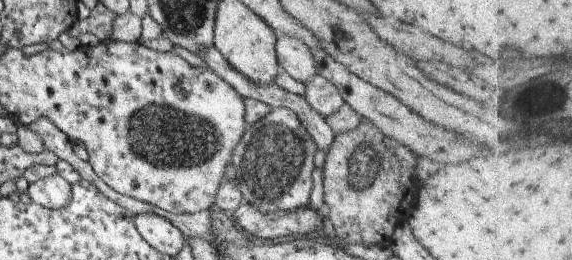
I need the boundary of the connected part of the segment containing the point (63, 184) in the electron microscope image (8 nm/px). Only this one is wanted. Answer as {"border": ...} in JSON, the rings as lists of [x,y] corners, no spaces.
{"border":[[[58,173],[28,183],[26,193],[32,202],[57,210],[66,207],[71,199],[71,185]]]}

